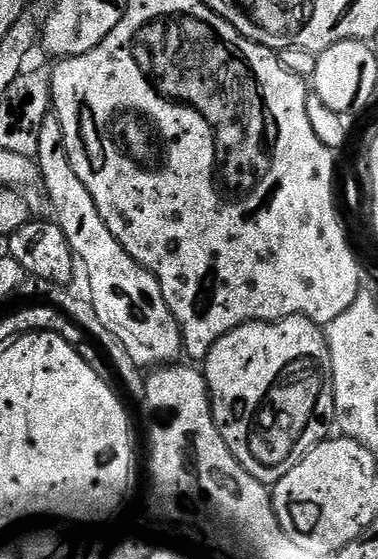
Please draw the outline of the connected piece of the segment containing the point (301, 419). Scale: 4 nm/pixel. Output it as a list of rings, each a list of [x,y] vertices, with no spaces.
[[[293,315],[287,319],[275,319],[273,321],[251,321],[240,325],[236,329],[232,329],[224,337],[220,337],[220,341],[216,341],[212,345],[210,352],[206,354],[204,360],[204,374],[206,376],[206,383],[210,387],[210,397],[217,418],[221,420],[227,428],[229,428],[228,426],[235,427],[235,429],[246,438],[246,447],[254,454],[255,461],[263,463],[266,467],[282,467],[281,469],[289,469],[297,465],[316,444],[322,442],[323,439],[331,434],[330,426],[336,423],[336,420],[339,418],[336,397],[334,396],[332,353],[330,352],[330,345],[326,340],[326,332],[319,324],[312,322],[311,319],[307,319],[304,315]]]

